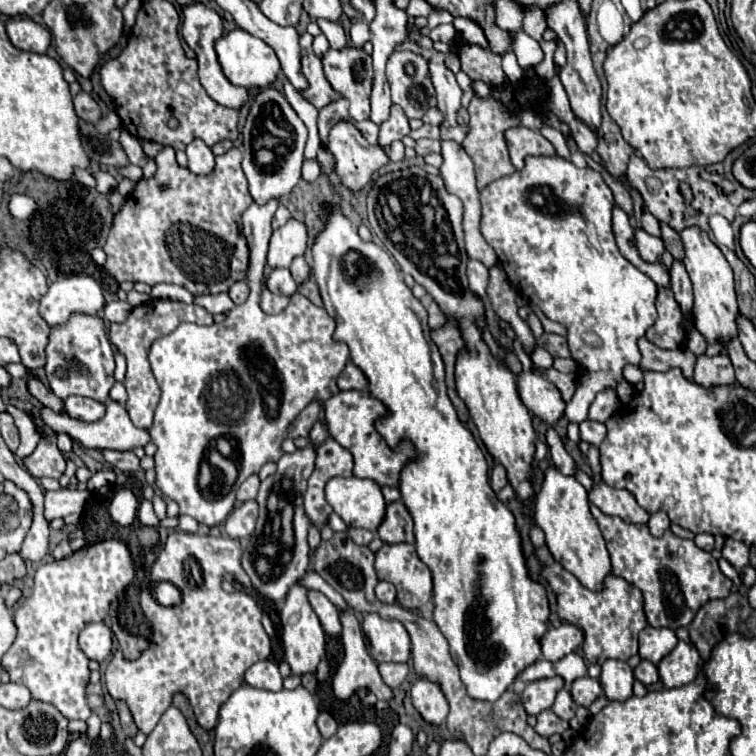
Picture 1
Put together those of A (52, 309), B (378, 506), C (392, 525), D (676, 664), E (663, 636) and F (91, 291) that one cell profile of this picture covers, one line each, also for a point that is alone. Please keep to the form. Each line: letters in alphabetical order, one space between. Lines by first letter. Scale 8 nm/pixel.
A F
B
C
D
E

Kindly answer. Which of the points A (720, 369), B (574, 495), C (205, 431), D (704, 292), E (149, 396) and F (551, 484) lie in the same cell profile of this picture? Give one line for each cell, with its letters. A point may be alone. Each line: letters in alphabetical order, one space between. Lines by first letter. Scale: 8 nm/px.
A
B F
C
D
E

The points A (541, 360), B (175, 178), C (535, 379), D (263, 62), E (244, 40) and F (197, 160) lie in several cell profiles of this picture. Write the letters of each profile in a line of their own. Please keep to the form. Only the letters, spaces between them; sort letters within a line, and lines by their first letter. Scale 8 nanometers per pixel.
A
B
C
D E
F

